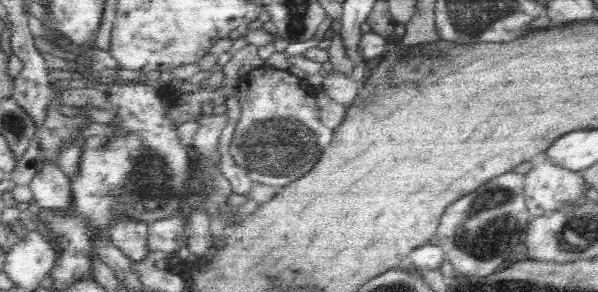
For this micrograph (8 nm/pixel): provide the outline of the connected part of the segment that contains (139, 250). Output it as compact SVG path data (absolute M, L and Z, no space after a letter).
M117 217L108 230L110 240L131 261L146 259L148 252L148 224L145 221L135 221L129 217Z

